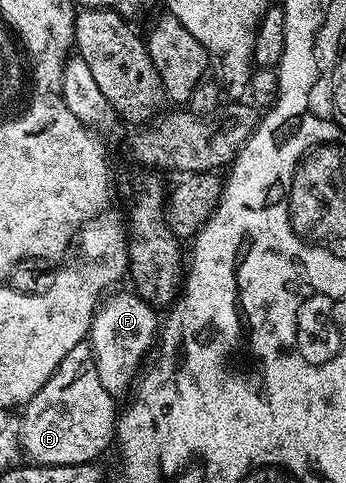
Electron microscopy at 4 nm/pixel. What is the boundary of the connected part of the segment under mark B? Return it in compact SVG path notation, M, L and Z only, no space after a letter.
M88 342L76 344L74 350L70 350L70 354L66 354L66 358L62 358L62 362L54 370L54 374L50 374L50 378L46 382L46 386L42 386L42 390L38 390L38 394L34 394L34 398L30 398L28 404L23 405L22 419L20 421L20 447L23 455L34 464L90 464L99 461L100 455L113 443L116 434L116 422L118 419L118 404L110 395L105 387L99 382L98 367L95 365L92 347Z

